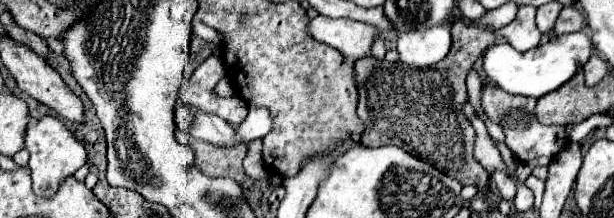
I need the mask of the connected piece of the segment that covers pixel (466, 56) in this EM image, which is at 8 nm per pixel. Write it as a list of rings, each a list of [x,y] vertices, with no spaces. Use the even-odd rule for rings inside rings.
[[[456,19],[452,23],[452,49],[436,65],[428,69],[412,69],[402,63],[378,61],[364,57],[354,63],[358,77],[358,117],[366,129],[362,133],[362,145],[384,147],[396,145],[418,159],[432,163],[436,169],[460,179],[462,185],[478,185],[486,189],[488,173],[474,159],[476,131],[462,113],[468,101],[466,75],[478,57],[494,43],[496,31],[488,27],[474,27],[468,19]]]

